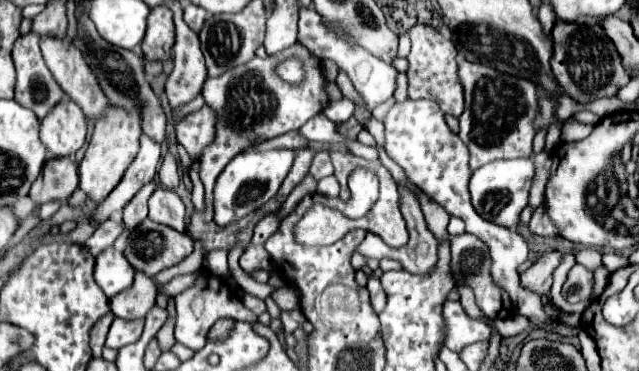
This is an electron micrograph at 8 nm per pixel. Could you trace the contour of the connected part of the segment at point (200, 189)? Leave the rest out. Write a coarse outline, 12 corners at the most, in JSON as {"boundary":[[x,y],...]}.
{"boundary":[[199,162],[189,172],[193,185],[192,202],[204,210],[204,186],[199,177]]}

